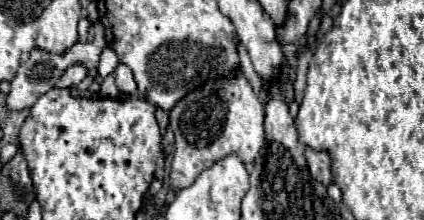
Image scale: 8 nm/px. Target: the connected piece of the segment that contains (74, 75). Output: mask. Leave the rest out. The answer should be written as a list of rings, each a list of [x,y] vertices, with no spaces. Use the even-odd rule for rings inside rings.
[[[72,66],[70,70],[66,70],[66,74],[54,84],[56,88],[70,88],[74,84],[80,84],[86,78],[86,68],[82,66]]]

